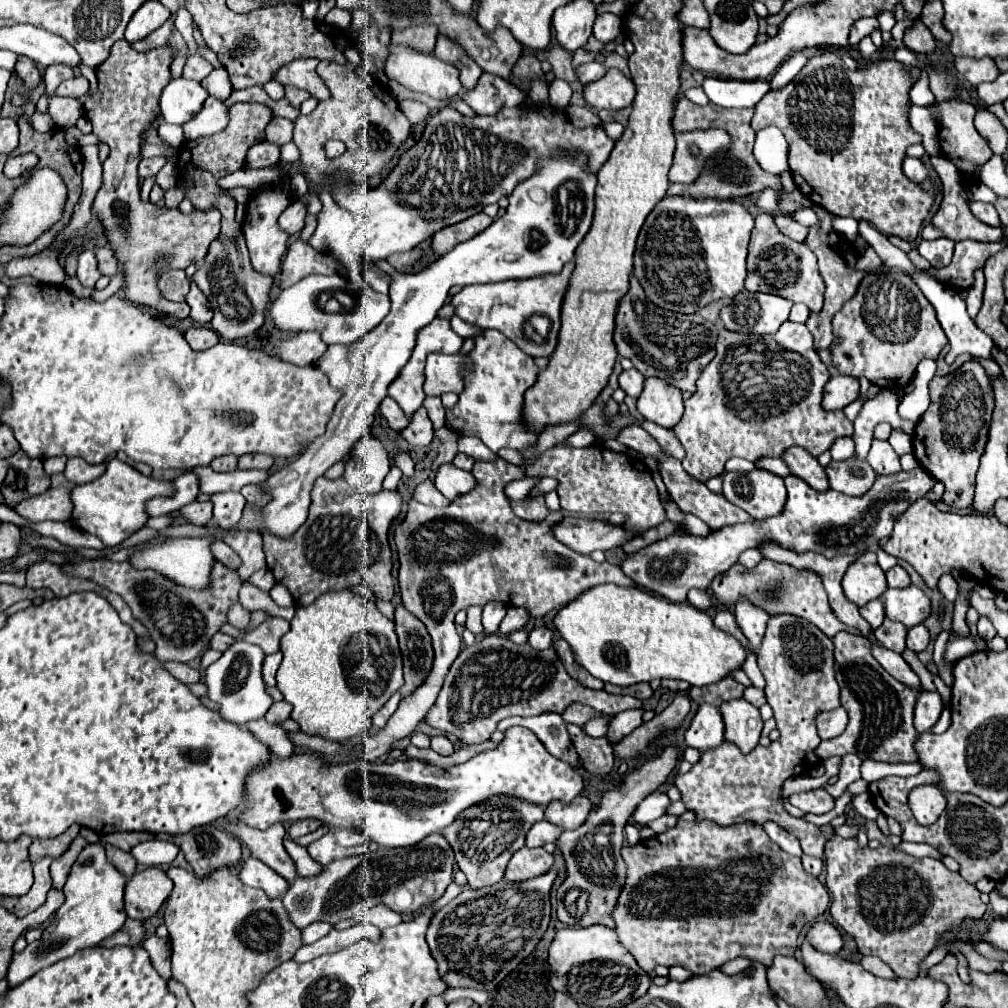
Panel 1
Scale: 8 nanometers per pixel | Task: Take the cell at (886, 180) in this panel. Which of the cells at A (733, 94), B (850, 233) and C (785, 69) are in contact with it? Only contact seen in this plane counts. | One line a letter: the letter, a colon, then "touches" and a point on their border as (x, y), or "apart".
A: touches (761, 98)
B: touches (847, 216)
C: touches (792, 78)

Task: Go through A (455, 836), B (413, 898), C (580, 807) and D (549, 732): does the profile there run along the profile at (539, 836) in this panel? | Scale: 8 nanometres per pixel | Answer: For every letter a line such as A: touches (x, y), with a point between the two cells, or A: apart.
A: touches (529, 829)
B: apart
C: touches (553, 823)
D: apart

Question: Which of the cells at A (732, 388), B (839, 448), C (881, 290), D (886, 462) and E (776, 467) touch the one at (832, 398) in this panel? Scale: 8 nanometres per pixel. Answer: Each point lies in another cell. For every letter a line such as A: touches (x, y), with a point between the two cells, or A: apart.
A: touches (822, 398)
B: apart
C: touches (848, 375)
D: apart
E: apart

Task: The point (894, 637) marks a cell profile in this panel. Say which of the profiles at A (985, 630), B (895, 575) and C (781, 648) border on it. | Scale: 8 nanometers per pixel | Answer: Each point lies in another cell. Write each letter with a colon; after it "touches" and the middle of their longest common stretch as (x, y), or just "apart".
A: apart
B: apart
C: apart

